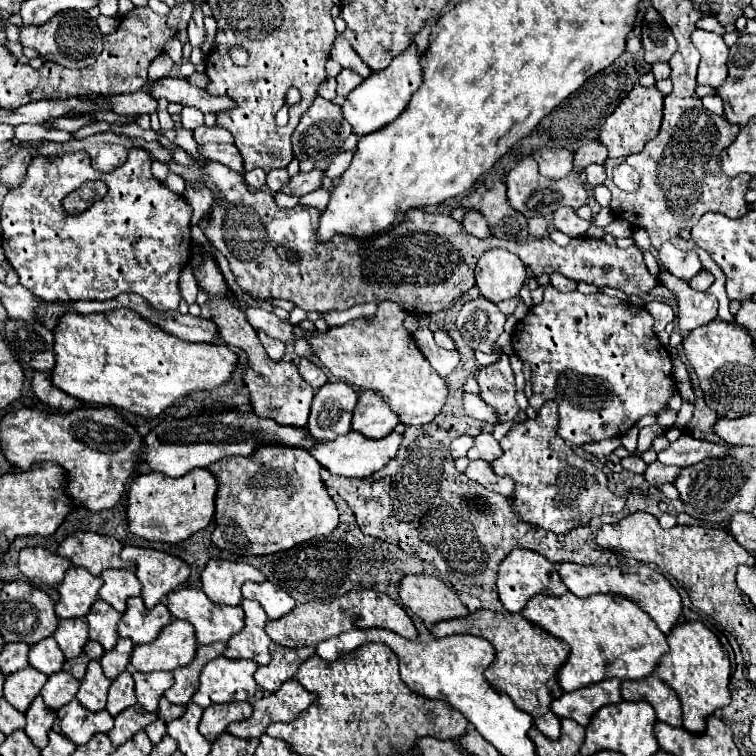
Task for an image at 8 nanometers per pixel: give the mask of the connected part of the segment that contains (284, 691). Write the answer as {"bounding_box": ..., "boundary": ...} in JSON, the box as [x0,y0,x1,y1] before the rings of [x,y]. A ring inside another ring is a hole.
{"bounding_box":[228,680,316,738],"boundary":[[[288,680],[274,694],[254,702],[254,714],[248,720],[232,722],[228,732],[238,738],[260,738],[272,722],[292,722],[302,710],[316,700],[314,692],[306,690],[298,680]]]}

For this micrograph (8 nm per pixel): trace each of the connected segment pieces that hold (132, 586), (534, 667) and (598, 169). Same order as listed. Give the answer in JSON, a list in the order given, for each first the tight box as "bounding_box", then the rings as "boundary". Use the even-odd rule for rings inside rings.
[{"bounding_box":[100,570,142,612],"boundary":[[[104,570],[102,572],[104,586],[100,588],[100,598],[112,604],[118,612],[126,610],[126,600],[132,596],[140,596],[142,584],[130,570]]]},{"bounding_box":[430,610,570,740],"boundary":[[[476,610],[470,616],[442,620],[434,624],[430,632],[434,638],[444,638],[452,634],[472,634],[472,636],[486,638],[494,646],[496,658],[484,670],[486,674],[484,678],[494,688],[508,694],[520,710],[530,712],[530,716],[534,718],[534,726],[542,734],[546,734],[552,740],[560,736],[560,718],[550,710],[550,702],[562,696],[562,688],[556,682],[556,674],[570,654],[566,642],[554,638],[552,634],[546,634],[542,628],[536,628],[536,624],[526,622],[522,614],[508,614],[508,612],[498,614],[492,610]]]},{"bounding_box":[584,164,604,186],"boundary":[[[588,164],[588,168],[584,168],[584,174],[592,186],[604,182],[604,166],[602,164]]]}]

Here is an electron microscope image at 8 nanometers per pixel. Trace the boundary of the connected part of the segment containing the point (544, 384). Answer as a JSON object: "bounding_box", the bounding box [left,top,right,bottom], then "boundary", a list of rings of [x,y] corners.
{"bounding_box":[512,284,676,446],"boundary":[[[552,284],[544,286],[542,304],[528,310],[512,334],[512,348],[516,356],[532,368],[532,396],[530,408],[538,412],[538,402],[554,400],[558,404],[560,424],[558,434],[562,440],[582,446],[586,442],[600,442],[616,438],[628,432],[642,416],[658,416],[668,406],[676,378],[672,374],[672,360],[668,350],[660,346],[658,336],[652,330],[652,316],[644,308],[636,308],[630,302],[598,294],[580,294],[578,290],[562,294]]]}

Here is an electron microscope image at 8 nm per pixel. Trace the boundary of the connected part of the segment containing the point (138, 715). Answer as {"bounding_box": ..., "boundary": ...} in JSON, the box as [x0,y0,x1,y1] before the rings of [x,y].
{"bounding_box":[108,704,156,746],"boundary":[[[134,704],[132,708],[126,708],[124,712],[120,712],[120,716],[116,716],[114,720],[116,724],[108,732],[108,736],[114,746],[120,746],[126,740],[130,740],[138,730],[144,730],[148,724],[152,724],[156,720],[156,714],[146,712],[140,704]]]}

